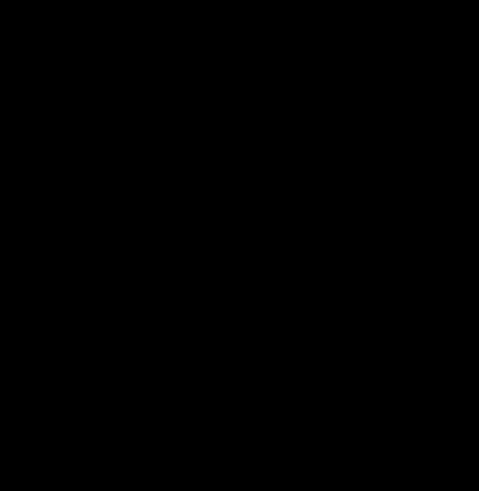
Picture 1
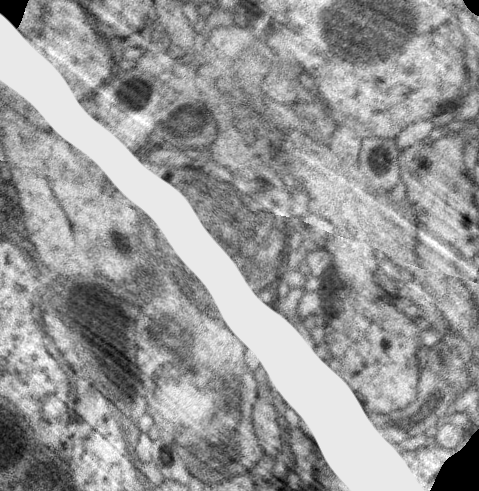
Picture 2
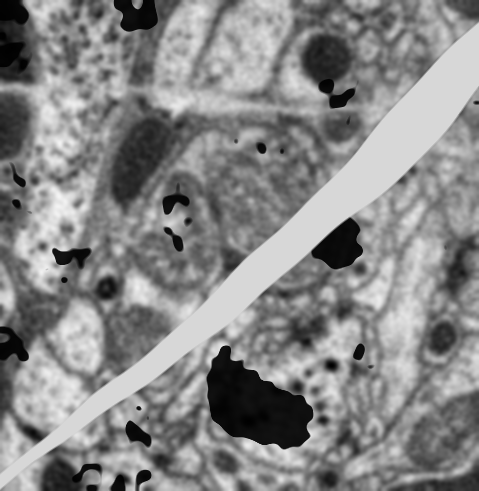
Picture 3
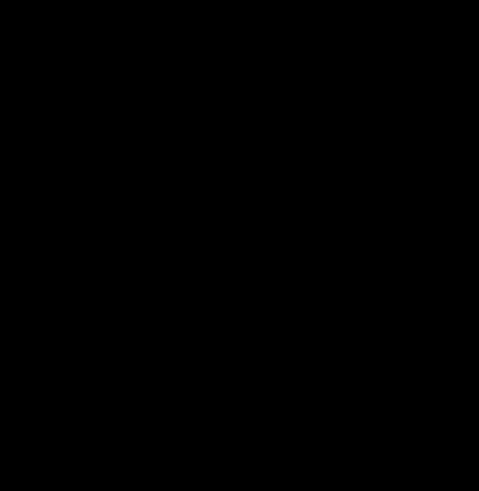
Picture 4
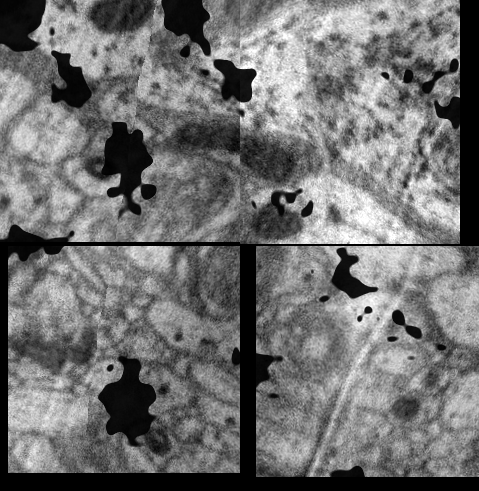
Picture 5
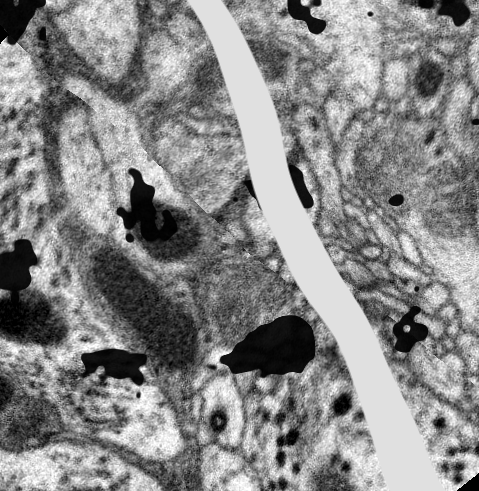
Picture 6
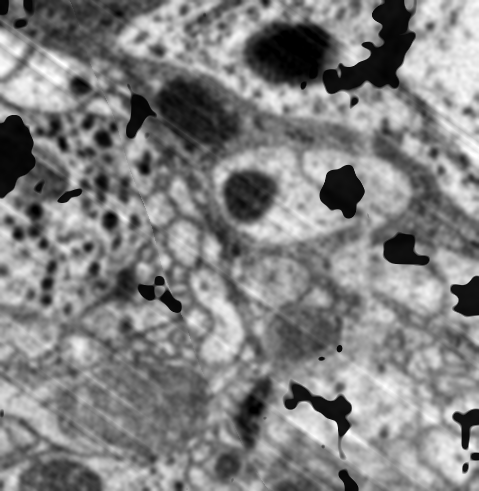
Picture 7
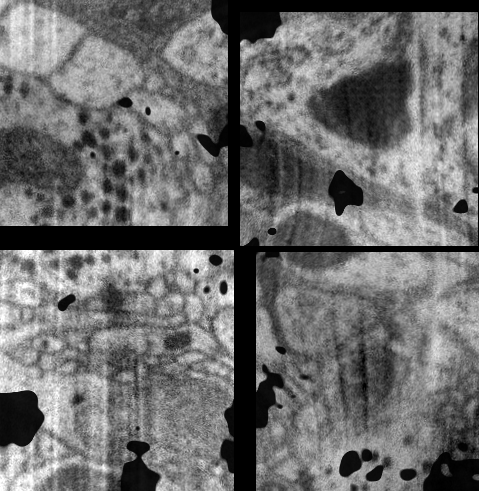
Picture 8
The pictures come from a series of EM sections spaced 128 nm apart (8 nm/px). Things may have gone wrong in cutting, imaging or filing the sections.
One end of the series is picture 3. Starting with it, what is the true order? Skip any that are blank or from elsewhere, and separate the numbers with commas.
3, 2, 5, 6, 8, 7

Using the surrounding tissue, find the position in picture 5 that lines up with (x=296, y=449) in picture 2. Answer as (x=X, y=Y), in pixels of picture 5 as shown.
(x=39, y=258)

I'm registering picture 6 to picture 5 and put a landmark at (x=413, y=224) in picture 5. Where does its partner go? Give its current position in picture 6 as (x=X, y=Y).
(x=46, y=106)

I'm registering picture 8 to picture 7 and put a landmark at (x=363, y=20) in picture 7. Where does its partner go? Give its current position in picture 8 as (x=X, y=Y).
(x=412, y=63)

